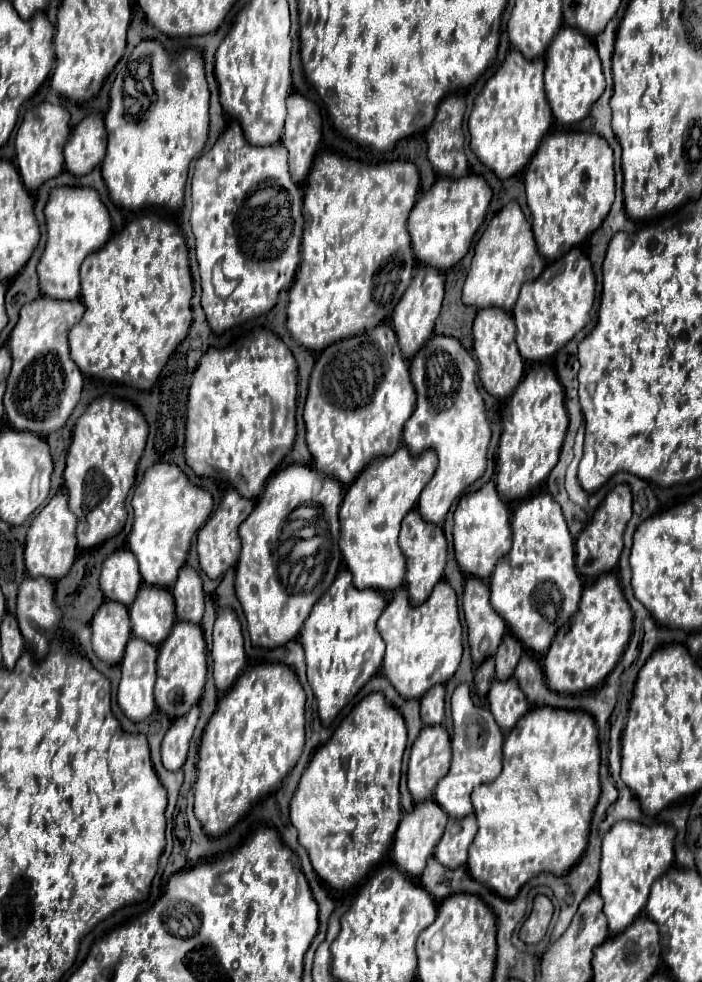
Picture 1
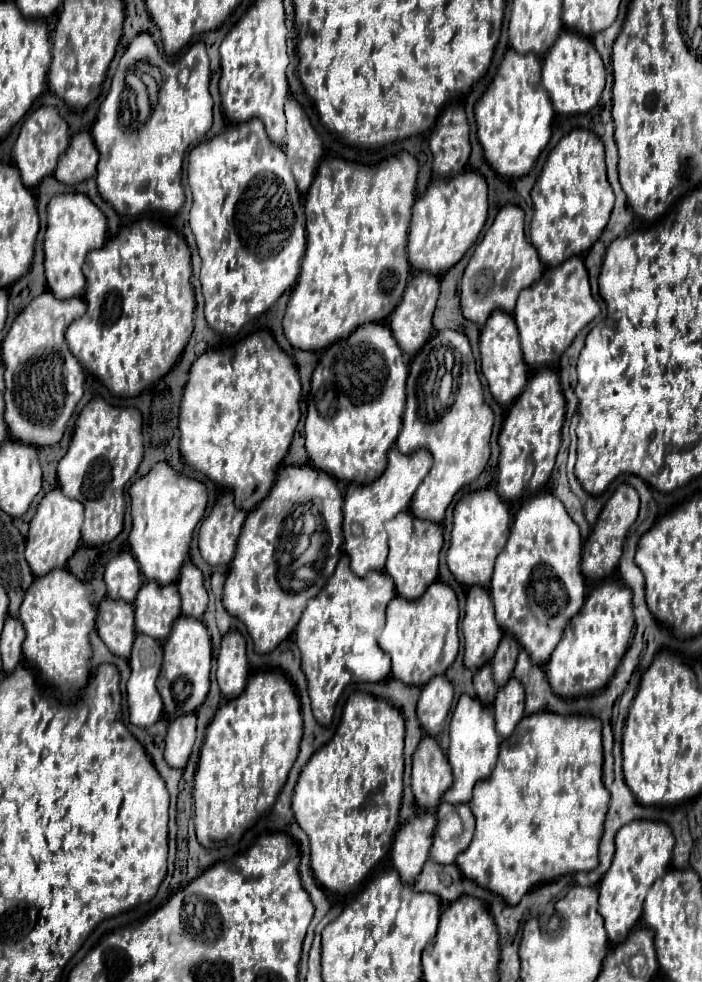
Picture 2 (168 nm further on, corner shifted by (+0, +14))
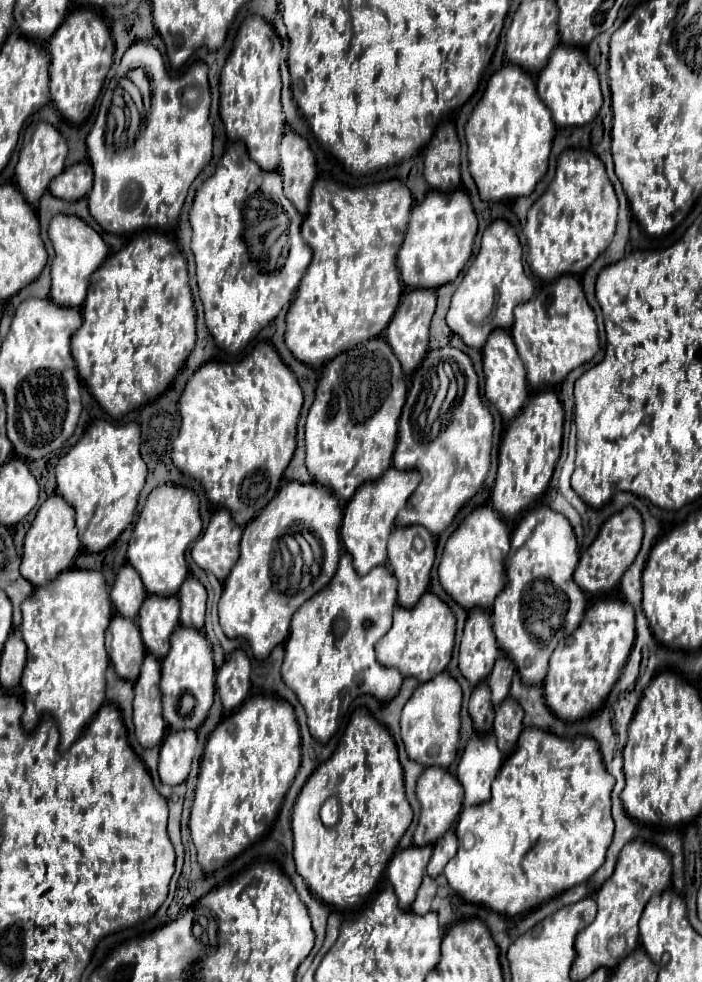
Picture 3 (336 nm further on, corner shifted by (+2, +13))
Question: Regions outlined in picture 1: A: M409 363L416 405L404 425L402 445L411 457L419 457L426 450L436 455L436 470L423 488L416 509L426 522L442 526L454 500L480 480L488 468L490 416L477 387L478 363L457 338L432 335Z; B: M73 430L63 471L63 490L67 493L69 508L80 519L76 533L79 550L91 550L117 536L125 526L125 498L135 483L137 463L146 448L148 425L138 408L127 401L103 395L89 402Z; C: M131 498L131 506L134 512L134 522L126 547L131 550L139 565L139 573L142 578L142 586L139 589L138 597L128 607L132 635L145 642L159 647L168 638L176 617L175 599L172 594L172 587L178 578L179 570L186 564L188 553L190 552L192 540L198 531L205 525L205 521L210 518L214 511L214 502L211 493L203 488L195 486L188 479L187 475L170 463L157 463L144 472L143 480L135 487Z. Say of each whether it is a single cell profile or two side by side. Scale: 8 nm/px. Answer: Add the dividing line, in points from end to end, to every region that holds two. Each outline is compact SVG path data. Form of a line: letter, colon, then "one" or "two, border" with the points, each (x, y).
A: one
B: one
C: two, border (142, 583), (156, 585), (170, 590)

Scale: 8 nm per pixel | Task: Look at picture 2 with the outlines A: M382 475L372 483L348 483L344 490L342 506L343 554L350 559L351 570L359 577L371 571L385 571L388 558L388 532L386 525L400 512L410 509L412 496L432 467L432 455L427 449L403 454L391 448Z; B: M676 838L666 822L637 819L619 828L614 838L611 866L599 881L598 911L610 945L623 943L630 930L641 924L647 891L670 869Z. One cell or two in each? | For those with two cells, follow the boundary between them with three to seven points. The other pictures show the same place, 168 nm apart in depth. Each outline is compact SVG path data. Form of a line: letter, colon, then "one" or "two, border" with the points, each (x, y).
A: one
B: one

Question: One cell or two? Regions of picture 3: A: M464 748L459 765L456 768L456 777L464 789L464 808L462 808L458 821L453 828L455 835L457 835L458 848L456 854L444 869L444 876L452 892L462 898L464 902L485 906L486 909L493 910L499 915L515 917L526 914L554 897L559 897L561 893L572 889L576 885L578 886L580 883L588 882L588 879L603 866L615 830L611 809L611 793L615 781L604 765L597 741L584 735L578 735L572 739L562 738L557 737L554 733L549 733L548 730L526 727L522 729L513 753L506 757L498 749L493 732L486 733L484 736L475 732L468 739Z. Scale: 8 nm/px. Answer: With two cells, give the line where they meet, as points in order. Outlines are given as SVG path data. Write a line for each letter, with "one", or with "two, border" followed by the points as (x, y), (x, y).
A: two, border (505, 757), (494, 776), (488, 799), (478, 804), (464, 806)

